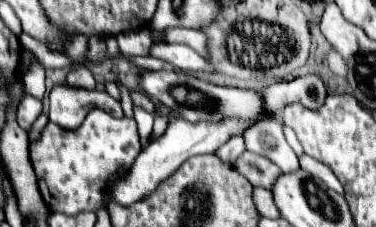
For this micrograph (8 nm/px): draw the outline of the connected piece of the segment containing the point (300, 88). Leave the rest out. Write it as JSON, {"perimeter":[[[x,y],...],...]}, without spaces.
{"perimeter":[[[306,74],[300,78],[294,78],[290,82],[278,82],[270,84],[260,90],[264,98],[264,114],[268,118],[276,116],[284,106],[288,104],[302,104],[308,110],[316,110],[324,104],[328,92],[326,84],[316,74]]]}

